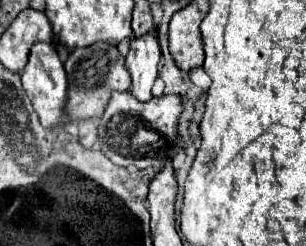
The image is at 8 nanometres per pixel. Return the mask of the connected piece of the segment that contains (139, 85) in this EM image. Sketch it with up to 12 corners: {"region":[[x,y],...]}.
{"region":[[155,33],[131,41],[129,93],[151,99],[161,49]]}

